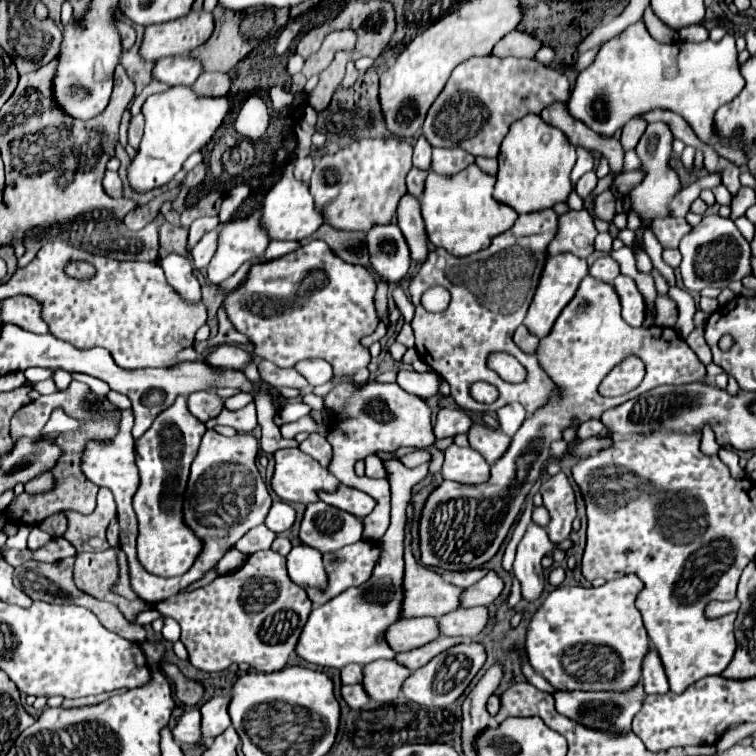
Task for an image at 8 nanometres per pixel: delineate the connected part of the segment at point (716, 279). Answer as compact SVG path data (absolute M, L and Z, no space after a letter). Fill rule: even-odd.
M706 214L698 226L694 226L682 240L682 280L688 290L700 292L706 286L726 288L732 280L742 280L744 276L752 274L750 264L750 244L740 234L736 224L730 218L722 218L720 214Z

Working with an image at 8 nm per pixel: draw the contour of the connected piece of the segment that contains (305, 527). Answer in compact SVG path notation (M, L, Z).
M312 502L306 506L300 522L300 540L320 552L334 552L358 542L362 530L362 518L324 502Z

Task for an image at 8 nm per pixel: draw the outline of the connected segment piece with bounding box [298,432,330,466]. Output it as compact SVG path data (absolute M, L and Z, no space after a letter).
M312 432L298 448L302 452L310 454L314 460L318 460L322 466L328 466L328 462L330 462L330 446L328 446L328 440L322 434Z

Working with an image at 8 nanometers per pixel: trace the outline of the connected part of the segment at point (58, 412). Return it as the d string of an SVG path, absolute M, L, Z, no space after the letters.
M61 408L55 409L37 438L52 438L65 431L80 429L80 422L67 416Z

